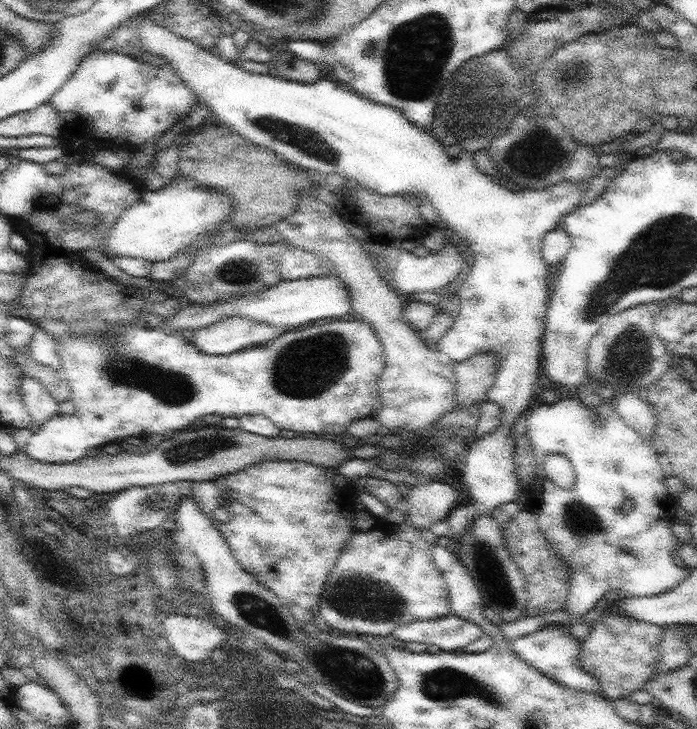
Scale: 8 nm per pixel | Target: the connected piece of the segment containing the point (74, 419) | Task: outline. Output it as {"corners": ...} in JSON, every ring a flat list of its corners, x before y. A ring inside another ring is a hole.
{"corners":[[338,320,332,324,320,324,320,326,310,326,310,328,296,328,292,332,282,334,278,340,272,340,270,344,246,349,245,351,234,352,224,356,210,356,196,348,191,342,186,342,181,332,170,333,162,328,120,328,116,332,116,342,108,344,100,338,74,338,68,333,55,340,56,350,60,358,62,366,61,372,63,377,71,387,72,400,76,406,76,411,72,415,50,417,42,426,34,429,31,439,24,445,26,455,30,459,38,460,42,463,49,464,68,464,83,460,88,454,88,450,92,448,100,448,110,443,120,443,124,438,130,436,142,437,147,436,150,432,154,434,166,434,172,430,178,430,191,426,196,418,209,414,219,414,223,418,234,417,240,418,244,415,263,414,271,418,281,430,293,430,294,432,314,432,314,434,342,434,353,422,361,418,376,417,382,408,380,400,380,392,378,392,378,379,382,375,385,368,385,352,383,346,374,332,374,328,366,322,360,320]]}

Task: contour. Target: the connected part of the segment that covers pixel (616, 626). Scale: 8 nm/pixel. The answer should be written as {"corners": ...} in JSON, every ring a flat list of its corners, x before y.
{"corners":[[606,609,592,624,590,634,580,643,579,663,601,684,604,696,613,703,643,689,655,676,661,661,663,626,652,624,627,614]]}

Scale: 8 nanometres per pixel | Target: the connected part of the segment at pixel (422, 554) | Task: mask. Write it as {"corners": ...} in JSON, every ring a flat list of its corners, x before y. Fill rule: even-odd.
{"corners":[[380,522,370,532,354,531,327,578,318,602,319,615,337,633,354,636,386,636,405,624,448,616,449,589,435,563,433,547,408,522]]}

